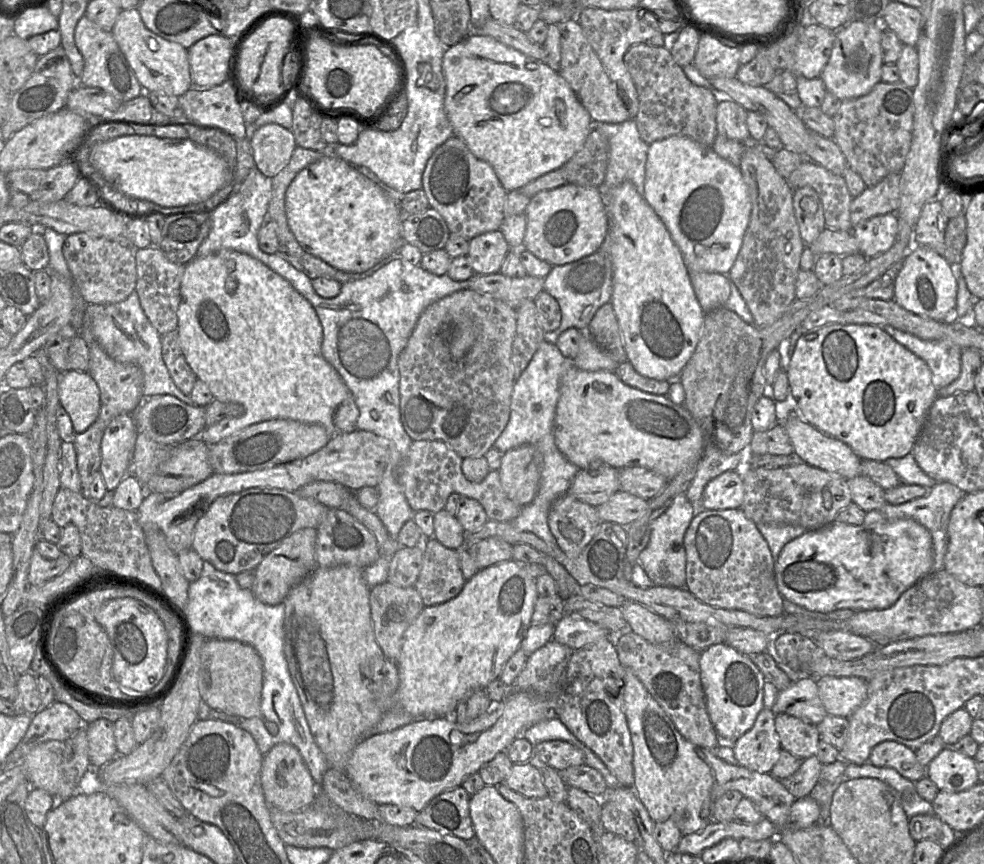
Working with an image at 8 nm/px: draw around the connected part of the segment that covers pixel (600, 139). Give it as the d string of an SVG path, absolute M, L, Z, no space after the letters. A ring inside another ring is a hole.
M592 120L590 124L590 130L584 145L576 154L574 154L574 156L568 162L566 162L563 165L565 166L565 169L567 171L569 183L577 184L579 186L600 187L601 184L604 182L609 159L610 144L608 135L602 129L603 125L615 125L615 124L608 124Z

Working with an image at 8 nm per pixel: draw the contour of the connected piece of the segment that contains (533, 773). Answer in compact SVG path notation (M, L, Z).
M530 763L513 764L511 774L505 784L527 798L543 799L548 797L539 766L533 766Z

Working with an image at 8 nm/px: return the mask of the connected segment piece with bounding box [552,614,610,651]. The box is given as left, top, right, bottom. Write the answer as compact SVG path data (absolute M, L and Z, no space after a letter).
M565 614L555 624L552 640L575 651L596 642L603 636L610 635L597 624Z

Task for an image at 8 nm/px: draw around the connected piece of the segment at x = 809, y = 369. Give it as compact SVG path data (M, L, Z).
M831 324L803 333L796 343L786 370L790 392L798 404L803 419L821 432L847 444L862 460L885 462L911 453L924 425L927 413L940 395L932 383L927 363L891 337L882 327L869 324Z

